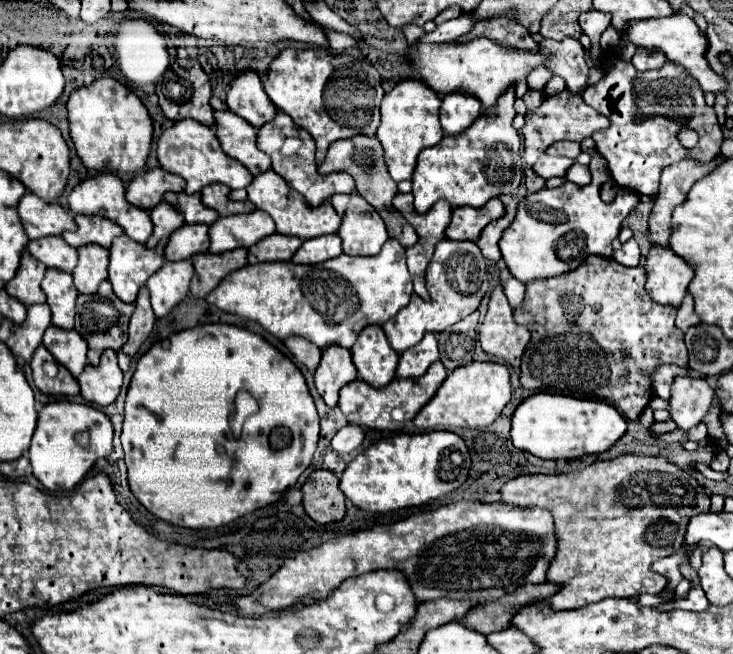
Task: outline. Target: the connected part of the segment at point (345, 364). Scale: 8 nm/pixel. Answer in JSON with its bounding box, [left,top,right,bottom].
[314,346,358,408]

